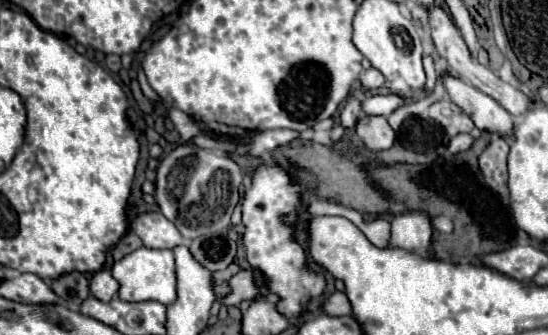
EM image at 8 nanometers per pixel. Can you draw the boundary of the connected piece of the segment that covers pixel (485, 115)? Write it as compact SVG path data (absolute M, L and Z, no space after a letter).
M443 72L443 82L445 82L445 90L449 94L449 98L473 120L473 124L479 130L497 134L505 140L511 140L513 134L513 116L503 110L493 98L489 98L487 94L479 92L477 88L465 84L461 78L453 76L449 78Z

